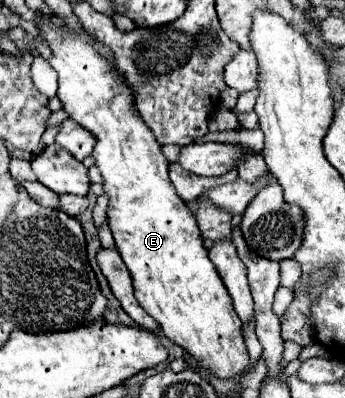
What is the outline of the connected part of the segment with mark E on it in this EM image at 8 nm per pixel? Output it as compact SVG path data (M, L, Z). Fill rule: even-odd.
M36 20L36 24L52 48L50 66L58 72L58 98L64 102L64 110L72 120L88 128L98 138L92 156L96 158L96 166L102 172L104 192L110 196L108 222L116 248L132 276L134 296L138 298L140 306L158 322L162 334L194 356L198 366L210 370L216 378L234 378L244 374L244 370L250 366L250 356L242 336L242 322L232 308L232 298L228 296L224 282L220 280L214 264L208 260L196 218L192 218L192 212L188 212L186 202L176 194L168 178L168 160L162 156L160 144L156 142L152 130L142 122L142 116L134 106L132 92L120 82L120 78L112 78L110 64L94 50L88 40L88 32L72 36L66 26L64 34L60 34L56 26L50 26L44 20Z

